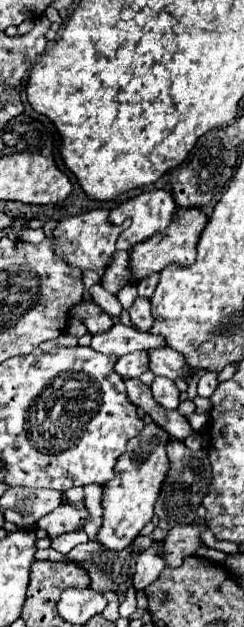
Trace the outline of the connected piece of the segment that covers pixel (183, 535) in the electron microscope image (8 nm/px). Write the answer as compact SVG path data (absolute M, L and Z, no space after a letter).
M192 524L192 526L174 526L168 530L166 538L162 540L162 552L160 556L166 560L166 566L180 566L186 556L202 556L214 562L222 562L224 554L206 548L200 542L200 534L206 530L204 524Z

